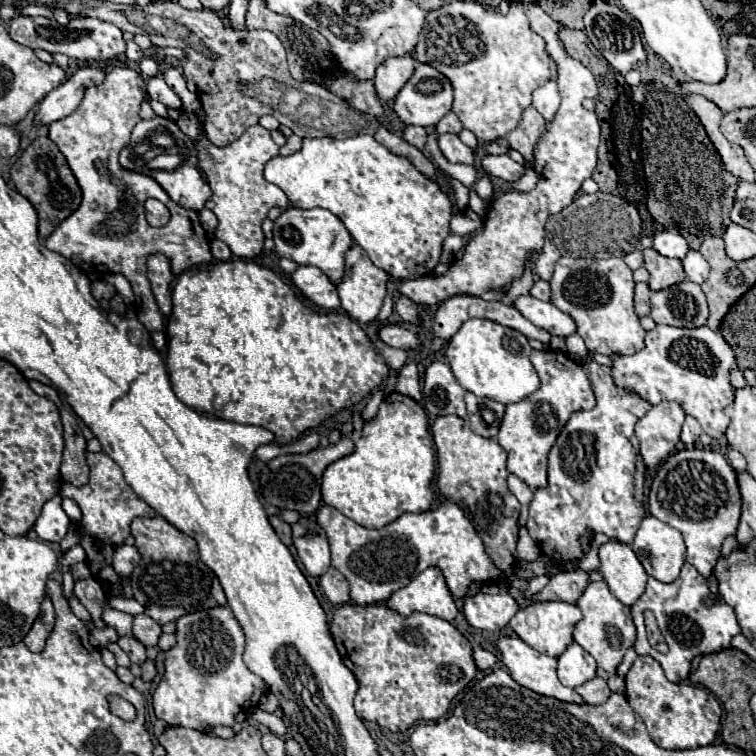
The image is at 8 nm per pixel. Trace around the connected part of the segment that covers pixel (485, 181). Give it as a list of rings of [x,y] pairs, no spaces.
[[[482,176],[476,184],[474,184],[474,190],[484,198],[484,200],[488,200],[490,196],[492,196],[492,190],[494,190],[494,186],[492,186],[492,180],[488,178],[488,176]]]

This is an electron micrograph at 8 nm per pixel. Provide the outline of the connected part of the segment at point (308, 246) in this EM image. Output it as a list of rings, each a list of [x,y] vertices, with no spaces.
[[[288,208],[274,222],[274,244],[276,252],[282,258],[294,260],[300,266],[316,266],[330,278],[332,284],[340,284],[346,270],[346,252],[348,248],[352,248],[354,240],[346,230],[346,226],[342,224],[342,220],[328,210]]]

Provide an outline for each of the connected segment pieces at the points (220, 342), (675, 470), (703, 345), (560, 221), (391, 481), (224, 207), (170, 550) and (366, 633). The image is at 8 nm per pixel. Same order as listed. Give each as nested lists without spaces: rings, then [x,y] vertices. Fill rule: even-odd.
[[[228,260],[228,262],[210,262],[198,268],[190,268],[184,274],[176,278],[174,290],[172,290],[172,312],[166,322],[166,334],[168,334],[168,352],[166,352],[166,366],[168,376],[172,382],[172,390],[176,396],[190,408],[206,414],[214,414],[216,418],[234,420],[240,424],[254,424],[262,426],[270,432],[274,432],[278,444],[288,444],[296,440],[302,432],[316,428],[318,422],[326,420],[330,414],[340,412],[344,408],[350,408],[358,404],[362,398],[366,398],[376,386],[382,384],[382,380],[390,374],[390,368],[382,362],[382,358],[374,352],[370,338],[360,328],[358,322],[350,320],[346,314],[330,312],[330,314],[318,314],[310,308],[306,308],[294,294],[294,290],[282,282],[280,276],[276,276],[272,270],[262,268],[254,262],[246,260]]]
[[[700,448],[672,454],[656,472],[648,504],[652,516],[682,532],[688,548],[686,562],[708,578],[716,566],[722,542],[736,534],[742,512],[738,478],[728,460],[720,452]]]
[[[656,326],[646,332],[646,348],[632,354],[620,356],[610,354],[612,378],[618,388],[636,392],[652,406],[660,402],[676,402],[682,410],[696,418],[702,430],[710,438],[722,438],[728,428],[724,408],[734,400],[734,388],[730,384],[730,368],[734,364],[734,352],[720,332],[708,326],[700,328],[674,328]]]
[[[580,194],[574,198],[570,206],[562,212],[548,216],[546,220],[546,238],[544,246],[536,256],[534,272],[542,280],[550,280],[554,272],[554,264],[562,256],[572,258],[610,258],[610,256],[626,256],[634,252],[642,234],[642,220],[636,206],[628,204],[624,198],[614,194]]]
[[[392,392],[388,398],[382,400],[376,416],[364,422],[360,432],[352,434],[356,450],[336,462],[332,462],[324,470],[322,478],[322,502],[334,506],[344,516],[354,520],[364,528],[382,528],[394,522],[398,516],[412,512],[426,512],[432,504],[432,478],[434,478],[434,440],[428,428],[428,418],[424,408],[398,392]]]
[[[254,124],[224,150],[216,150],[206,136],[202,136],[202,140],[196,144],[196,152],[200,158],[198,166],[206,174],[206,180],[214,192],[214,196],[206,202],[206,208],[218,216],[220,224],[216,228],[216,236],[226,242],[232,254],[238,258],[258,256],[264,246],[262,222],[266,220],[268,210],[274,206],[288,208],[286,194],[278,186],[264,180],[266,162],[278,154],[278,146],[270,138],[270,132],[260,124]]]
[[[162,516],[136,518],[132,522],[132,536],[136,538],[142,562],[136,566],[136,574],[130,576],[130,586],[134,590],[134,600],[146,606],[146,614],[152,620],[168,624],[192,612],[226,606],[224,590],[216,574],[200,560],[194,538],[176,530]]]
[[[342,604],[334,610],[330,632],[340,654],[344,652],[344,656],[348,656],[354,664],[352,674],[358,680],[358,692],[354,696],[356,714],[362,720],[378,722],[382,728],[390,732],[406,732],[412,724],[420,720],[440,720],[448,712],[454,696],[460,690],[464,690],[478,672],[472,658],[470,642],[450,622],[430,614],[414,612],[410,616],[400,616],[386,604]]]

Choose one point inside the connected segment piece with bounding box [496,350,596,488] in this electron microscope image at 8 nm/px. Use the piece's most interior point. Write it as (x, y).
(530, 427)

